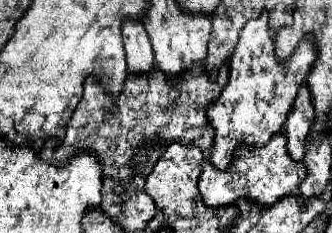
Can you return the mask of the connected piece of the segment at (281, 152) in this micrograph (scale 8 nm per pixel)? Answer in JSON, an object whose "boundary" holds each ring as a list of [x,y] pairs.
{"boundary":[[[275,134],[275,138],[269,140],[263,148],[245,148],[241,146],[235,152],[233,164],[229,170],[217,170],[211,166],[209,160],[203,162],[203,172],[199,178],[199,192],[203,198],[203,204],[209,208],[221,208],[231,206],[239,198],[253,200],[257,206],[271,206],[283,196],[297,194],[299,184],[305,180],[307,168],[303,162],[293,162],[287,152],[287,140],[285,134]]]}

